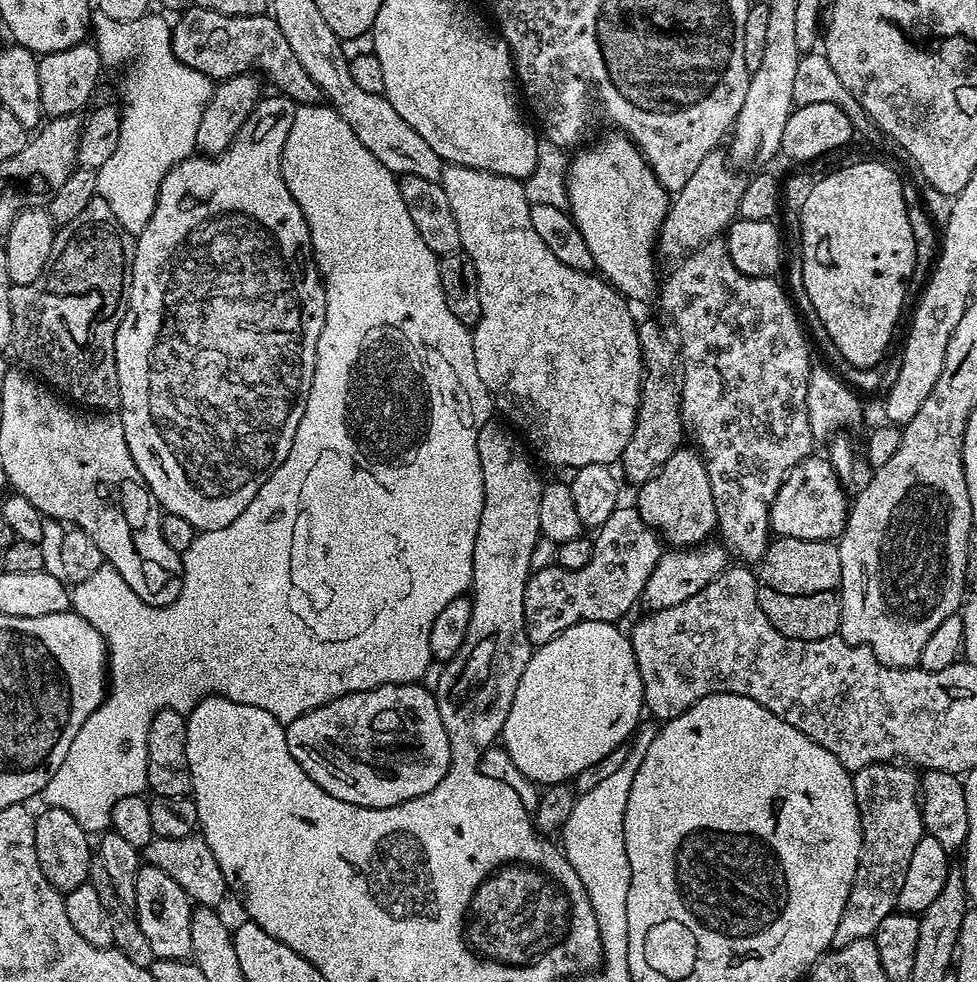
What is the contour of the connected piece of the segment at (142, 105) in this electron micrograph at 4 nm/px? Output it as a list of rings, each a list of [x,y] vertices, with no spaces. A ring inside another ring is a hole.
[[[98,10],[90,16],[90,28],[96,37],[94,43],[100,51],[100,62],[105,69],[120,68],[129,64],[128,77],[124,80],[124,104],[120,113],[120,137],[114,154],[110,154],[103,166],[95,169],[96,191],[99,199],[111,204],[114,218],[122,222],[128,232],[139,234],[150,222],[156,209],[156,199],[160,193],[160,183],[176,164],[193,155],[198,134],[198,122],[202,118],[202,110],[212,97],[213,81],[206,74],[183,64],[172,49],[172,30],[169,21],[149,14],[142,18],[134,18],[126,22],[118,22],[114,18],[106,18]]]

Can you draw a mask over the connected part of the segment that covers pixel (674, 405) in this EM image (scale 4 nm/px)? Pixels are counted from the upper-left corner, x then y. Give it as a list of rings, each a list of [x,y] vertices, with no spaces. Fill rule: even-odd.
[[[656,324],[639,325],[640,353],[644,359],[644,379],[640,381],[640,405],[630,434],[626,450],[622,450],[618,464],[624,467],[623,479],[629,480],[632,486],[650,482],[666,458],[674,454],[685,443],[684,423],[680,418],[680,385],[678,383],[678,348],[668,341],[668,336]],[[685,439],[685,440],[684,440]]]

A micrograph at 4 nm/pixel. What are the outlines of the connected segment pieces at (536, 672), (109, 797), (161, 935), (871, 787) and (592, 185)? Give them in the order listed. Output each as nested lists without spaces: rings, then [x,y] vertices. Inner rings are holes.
[[[578,622],[578,626],[570,626],[570,630],[562,630],[550,642],[539,645],[533,651],[530,662],[526,662],[526,670],[522,670],[522,678],[518,682],[518,690],[514,690],[514,702],[510,702],[510,714],[506,714],[504,731],[502,733],[502,745],[508,751],[508,760],[528,780],[533,780],[539,786],[551,786],[572,782],[576,775],[586,766],[594,766],[594,762],[602,762],[602,758],[609,756],[615,748],[627,745],[630,737],[637,731],[641,723],[644,707],[644,691],[642,690],[642,678],[638,674],[638,662],[634,658],[631,639],[619,632],[615,623],[606,622]]]
[[[324,102],[299,105],[294,114],[294,126],[290,126],[290,134],[286,134],[284,154],[286,157],[288,189],[294,198],[297,209],[306,218],[305,228],[310,230],[312,254],[316,258],[316,266],[320,269],[320,279],[323,280],[324,289],[326,290],[326,322],[322,326],[322,334],[318,334],[314,382],[310,382],[310,394],[306,402],[306,410],[302,410],[302,422],[298,422],[298,434],[294,434],[294,446],[290,446],[290,454],[286,454],[286,462],[282,462],[282,466],[278,466],[278,470],[274,470],[274,474],[270,474],[270,478],[266,478],[266,482],[262,482],[262,490],[258,490],[258,494],[254,494],[254,502],[250,502],[250,506],[246,506],[246,510],[242,510],[242,514],[238,514],[238,518],[234,518],[234,522],[230,522],[230,526],[222,526],[222,530],[210,530],[197,534],[194,542],[190,542],[188,549],[182,553],[184,581],[182,582],[182,590],[175,602],[167,604],[165,608],[155,608],[146,602],[142,602],[142,598],[138,598],[138,594],[134,594],[134,590],[130,590],[130,586],[126,586],[126,582],[122,582],[122,574],[118,574],[118,570],[107,566],[94,570],[94,574],[91,574],[86,581],[71,585],[71,611],[76,612],[82,618],[86,618],[86,622],[90,622],[90,626],[94,626],[94,630],[98,630],[98,634],[104,640],[105,648],[108,649],[106,695],[104,701],[98,706],[98,710],[94,710],[94,714],[90,714],[90,718],[86,718],[86,722],[82,722],[82,730],[78,730],[74,742],[70,742],[70,750],[66,753],[66,758],[62,758],[62,766],[58,766],[54,778],[50,778],[50,782],[46,782],[42,800],[45,800],[43,803],[47,807],[66,810],[66,814],[71,814],[78,822],[78,826],[82,826],[89,834],[103,833],[111,825],[114,802],[118,802],[118,798],[139,796],[148,788],[148,775],[146,774],[148,731],[150,730],[150,722],[154,722],[154,714],[158,714],[164,708],[187,714],[205,696],[225,696],[239,704],[258,706],[258,710],[266,710],[266,714],[274,714],[274,718],[278,718],[278,722],[286,726],[290,722],[294,722],[294,718],[302,718],[302,714],[330,702],[337,694],[365,692],[387,684],[414,684],[423,681],[426,670],[434,662],[430,650],[430,628],[434,626],[434,620],[438,618],[438,614],[442,614],[442,610],[446,606],[450,606],[450,602],[454,602],[454,598],[465,595],[472,587],[474,538],[478,534],[478,522],[484,505],[484,483],[482,482],[482,470],[478,462],[478,430],[482,430],[482,426],[493,419],[494,405],[492,395],[486,390],[482,378],[478,378],[478,366],[474,366],[474,346],[472,345],[472,333],[469,325],[458,322],[458,318],[454,318],[454,314],[450,314],[450,306],[446,306],[446,298],[442,294],[439,259],[432,253],[430,246],[426,246],[426,242],[422,242],[422,234],[418,234],[418,229],[414,227],[414,222],[410,219],[410,213],[406,210],[406,202],[402,202],[399,179],[390,170],[386,170],[386,166],[382,166],[382,162],[378,162],[378,158],[374,158],[374,154],[370,154],[370,150],[366,150],[366,146],[362,146],[362,142],[358,142],[358,134],[354,134],[354,130],[350,130],[350,126],[346,126],[344,119],[332,107]]]
[[[145,863],[138,870],[134,915],[142,926],[146,939],[150,941],[157,960],[162,958],[187,960],[191,957],[190,918],[193,907],[193,901],[188,899],[186,890],[182,890],[182,886],[178,886],[178,882],[170,878],[170,874],[165,874],[158,870],[158,866],[149,863]]]
[[[900,762],[871,764],[855,772],[852,785],[860,811],[862,850],[858,858],[858,870],[850,886],[850,898],[846,898],[842,918],[838,918],[838,930],[834,930],[832,948],[850,946],[850,942],[859,940],[873,939],[878,926],[882,926],[882,918],[897,911],[898,894],[902,890],[902,882],[906,882],[906,870],[910,866],[910,857],[914,855],[914,846],[918,846],[918,842],[926,834],[920,813],[920,781],[911,767]]]
[[[612,130],[609,136],[594,141],[589,148],[583,148],[575,153],[576,157],[571,157],[568,166],[568,208],[572,221],[578,230],[582,230],[582,238],[586,238],[590,258],[594,258],[596,263],[595,271],[629,301],[648,300],[651,296],[653,299],[658,292],[658,276],[656,280],[652,267],[657,260],[658,237],[668,213],[670,193],[658,182],[634,141],[623,132]]]

